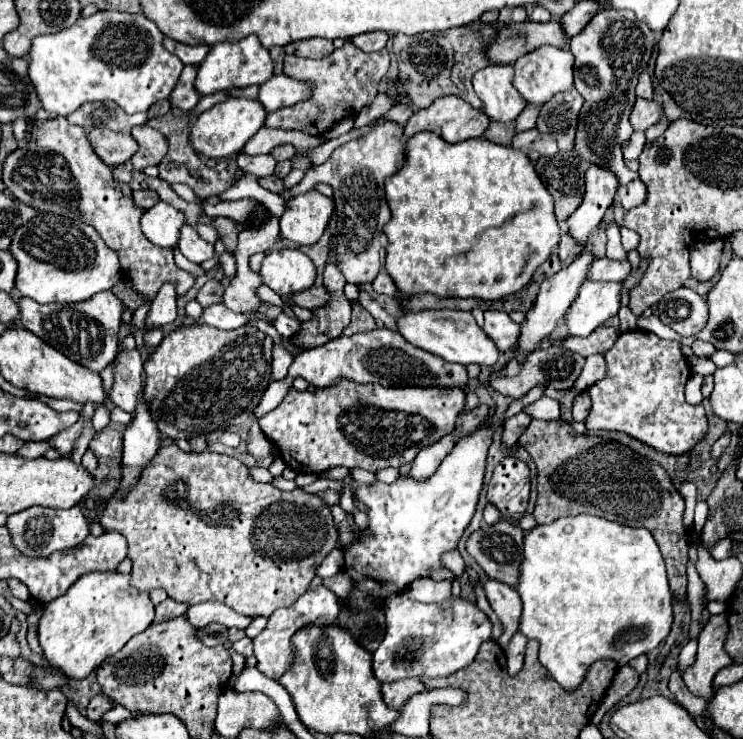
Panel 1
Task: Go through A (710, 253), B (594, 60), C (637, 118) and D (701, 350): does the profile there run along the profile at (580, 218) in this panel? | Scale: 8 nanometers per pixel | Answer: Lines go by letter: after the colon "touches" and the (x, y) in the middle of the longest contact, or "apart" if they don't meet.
A: apart
B: touches (606, 169)
C: apart
D: apart

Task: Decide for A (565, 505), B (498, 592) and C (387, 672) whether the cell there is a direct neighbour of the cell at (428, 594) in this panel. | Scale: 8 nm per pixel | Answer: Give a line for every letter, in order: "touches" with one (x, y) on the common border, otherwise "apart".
A: apart
B: apart
C: touches (424, 602)

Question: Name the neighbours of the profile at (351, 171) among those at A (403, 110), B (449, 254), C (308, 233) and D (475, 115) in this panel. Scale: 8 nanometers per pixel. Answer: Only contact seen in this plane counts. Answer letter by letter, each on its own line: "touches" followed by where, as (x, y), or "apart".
A: touches (393, 121)
B: touches (384, 185)
C: touches (301, 193)
D: touches (403, 133)

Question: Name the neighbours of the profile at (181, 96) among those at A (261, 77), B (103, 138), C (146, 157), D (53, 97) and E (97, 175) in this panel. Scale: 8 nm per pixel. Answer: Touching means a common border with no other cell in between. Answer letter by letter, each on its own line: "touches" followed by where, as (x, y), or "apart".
A: touches (194, 82)
B: apart
C: apart
D: touches (176, 82)
E: apart

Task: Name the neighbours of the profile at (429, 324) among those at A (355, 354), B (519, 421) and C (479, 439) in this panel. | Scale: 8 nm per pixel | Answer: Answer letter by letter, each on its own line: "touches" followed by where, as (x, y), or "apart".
A: touches (428, 350)
B: apart
C: apart

